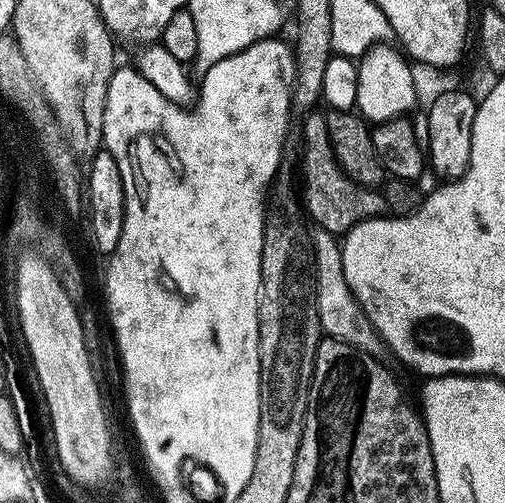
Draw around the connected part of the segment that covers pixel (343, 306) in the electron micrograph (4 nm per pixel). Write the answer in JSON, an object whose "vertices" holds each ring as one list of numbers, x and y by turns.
{"vertices":[[317,228,312,237,312,249,316,252,316,273,314,269,314,300,320,327,325,338,341,341,355,349,361,349,369,357,383,358,386,346,380,333,365,315,356,296,350,291,344,274,344,252,339,240,324,229]]}

